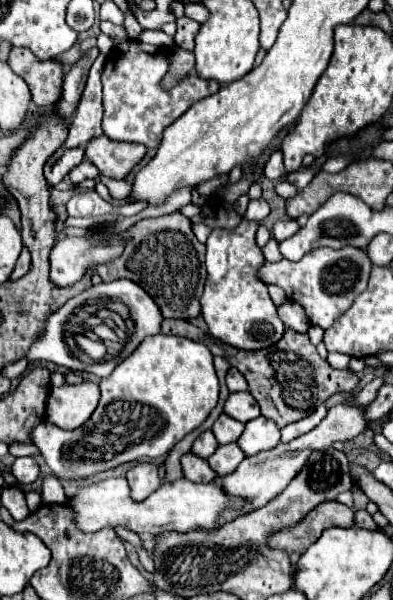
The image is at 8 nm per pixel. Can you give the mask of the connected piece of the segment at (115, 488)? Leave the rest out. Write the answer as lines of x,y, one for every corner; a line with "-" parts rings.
114,477
114,479
104,479
96,485
86,485
78,489
76,495
68,497
66,505
72,509
74,523
82,533
96,533
104,527
126,527
138,535
144,535
144,533
158,535
168,531
186,533
198,527
212,531
214,521
218,519
218,513
226,509
226,505
242,505
242,499
226,497
218,481
210,485
198,485
186,479
178,479
174,483
160,485
148,499
136,503
136,501
130,501
126,479

